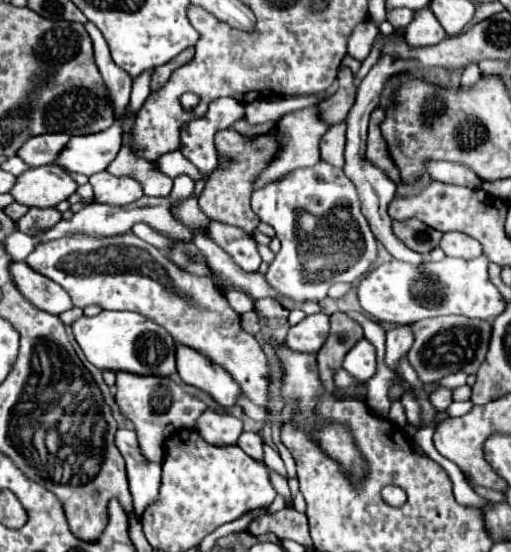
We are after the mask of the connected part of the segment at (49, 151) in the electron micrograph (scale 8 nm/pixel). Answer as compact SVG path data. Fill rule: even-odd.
M46 133L46 135L36 135L32 139L28 139L28 143L24 143L20 147L20 151L16 153L20 159L24 159L24 163L28 167L40 167L40 165L48 165L56 159L56 155L64 149L64 145L68 143L68 135L64 133Z

